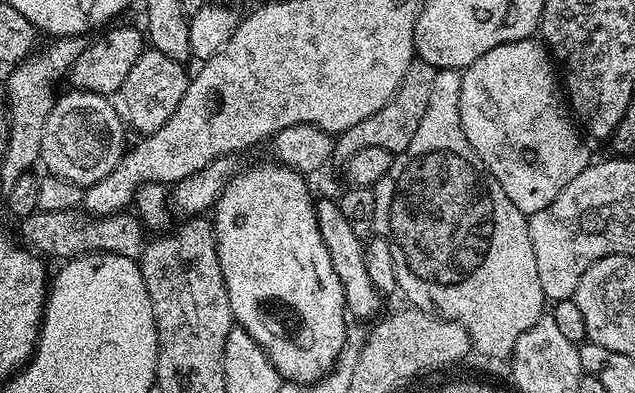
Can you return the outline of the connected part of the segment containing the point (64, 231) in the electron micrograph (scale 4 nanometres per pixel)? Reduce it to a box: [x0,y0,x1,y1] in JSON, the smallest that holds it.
[18,208,149,261]

